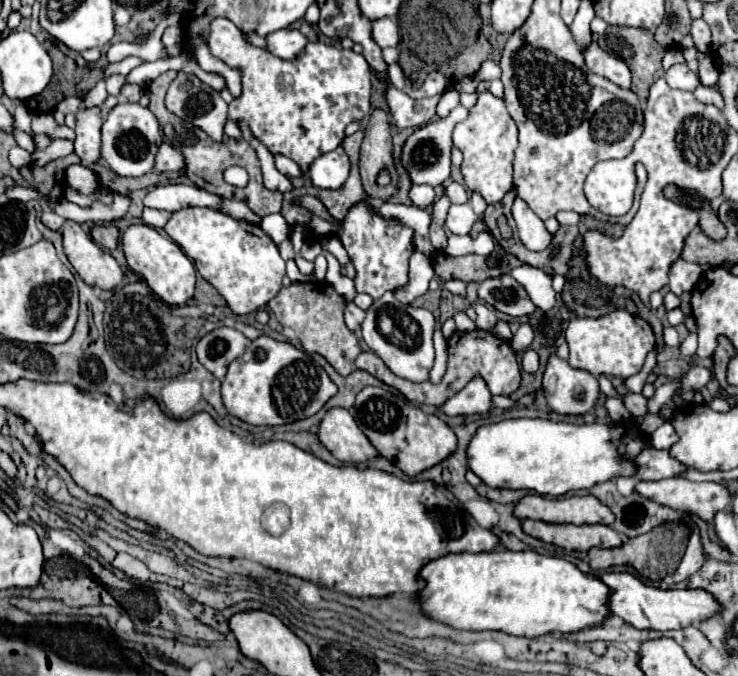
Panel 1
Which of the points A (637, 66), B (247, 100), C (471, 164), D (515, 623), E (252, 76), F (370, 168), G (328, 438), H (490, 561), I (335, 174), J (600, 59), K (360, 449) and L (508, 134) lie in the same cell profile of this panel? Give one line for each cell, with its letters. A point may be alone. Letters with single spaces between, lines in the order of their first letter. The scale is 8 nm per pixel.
A
B E
C L
D H
F
G K
I
J

